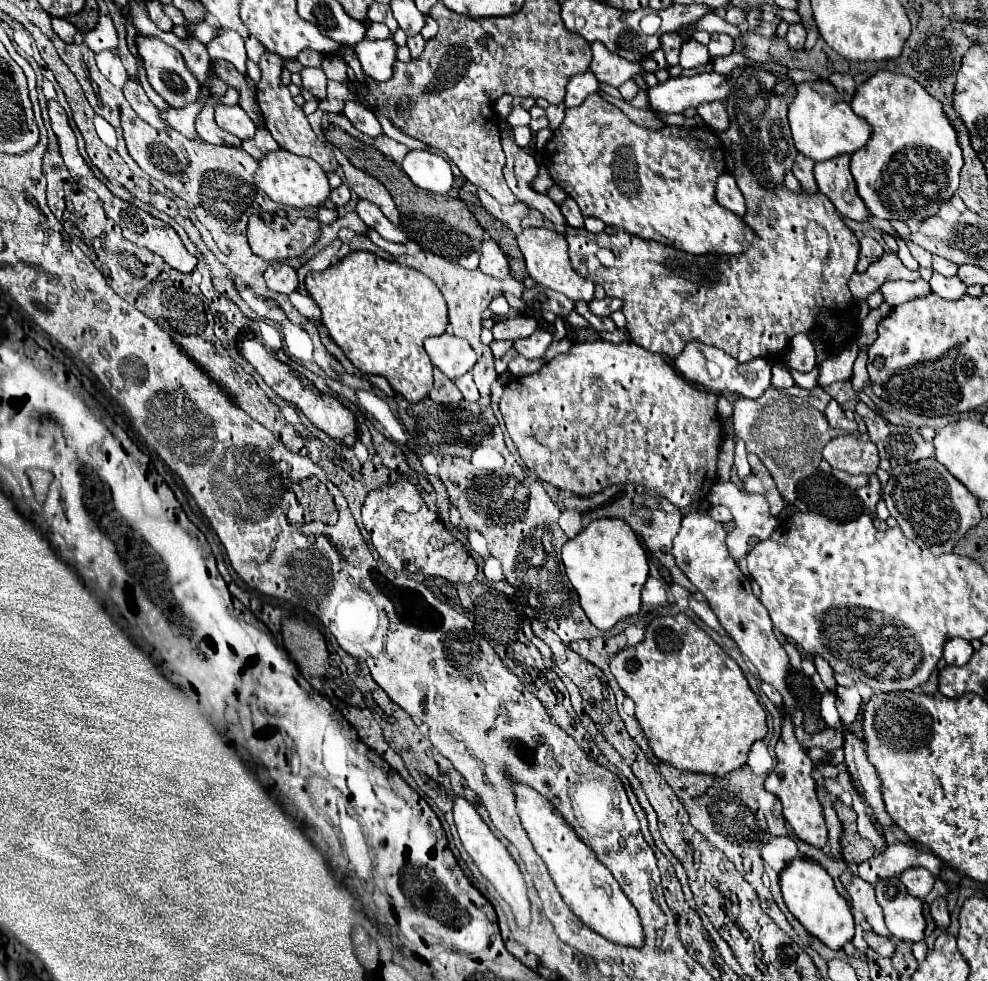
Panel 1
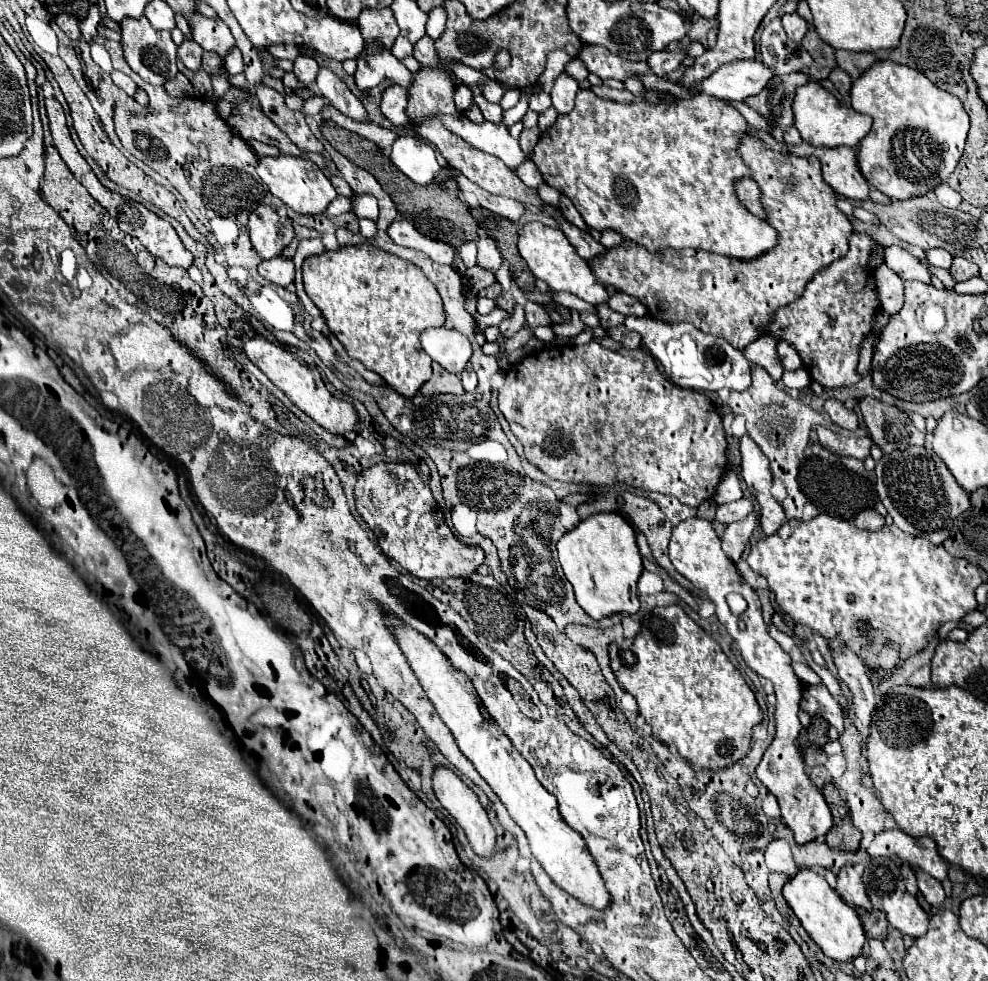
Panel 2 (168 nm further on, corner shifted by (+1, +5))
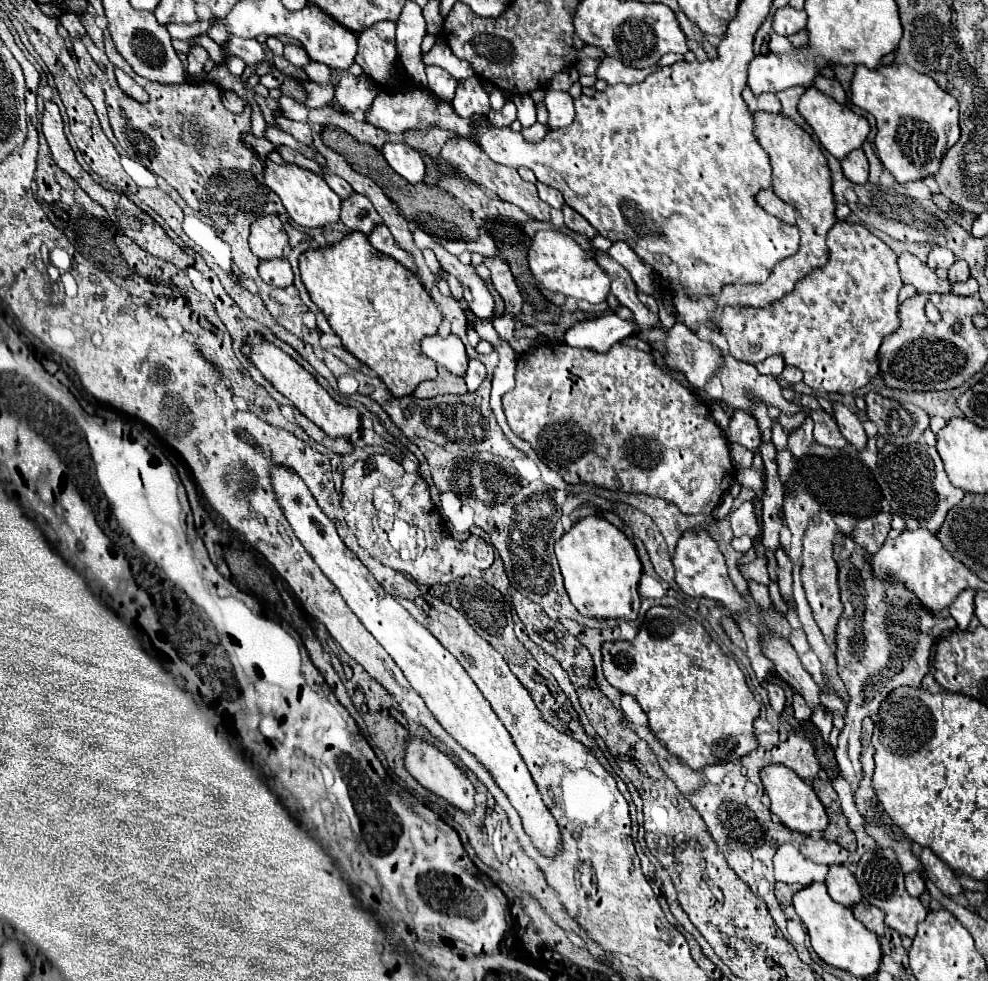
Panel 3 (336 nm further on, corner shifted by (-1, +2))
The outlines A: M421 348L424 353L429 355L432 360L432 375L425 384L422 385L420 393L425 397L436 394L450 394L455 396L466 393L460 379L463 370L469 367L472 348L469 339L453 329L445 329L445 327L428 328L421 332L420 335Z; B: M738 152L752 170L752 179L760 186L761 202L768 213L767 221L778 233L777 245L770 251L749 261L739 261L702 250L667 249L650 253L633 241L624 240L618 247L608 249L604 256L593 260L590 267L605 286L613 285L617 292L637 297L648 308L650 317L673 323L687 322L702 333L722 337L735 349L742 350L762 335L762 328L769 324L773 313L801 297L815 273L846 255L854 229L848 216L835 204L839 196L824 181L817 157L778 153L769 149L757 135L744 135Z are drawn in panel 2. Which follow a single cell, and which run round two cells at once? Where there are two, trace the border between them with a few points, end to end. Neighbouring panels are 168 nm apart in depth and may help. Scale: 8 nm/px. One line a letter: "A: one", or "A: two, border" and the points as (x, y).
A: two, border (432, 362), (436, 361), (449, 372), (459, 376)
B: one

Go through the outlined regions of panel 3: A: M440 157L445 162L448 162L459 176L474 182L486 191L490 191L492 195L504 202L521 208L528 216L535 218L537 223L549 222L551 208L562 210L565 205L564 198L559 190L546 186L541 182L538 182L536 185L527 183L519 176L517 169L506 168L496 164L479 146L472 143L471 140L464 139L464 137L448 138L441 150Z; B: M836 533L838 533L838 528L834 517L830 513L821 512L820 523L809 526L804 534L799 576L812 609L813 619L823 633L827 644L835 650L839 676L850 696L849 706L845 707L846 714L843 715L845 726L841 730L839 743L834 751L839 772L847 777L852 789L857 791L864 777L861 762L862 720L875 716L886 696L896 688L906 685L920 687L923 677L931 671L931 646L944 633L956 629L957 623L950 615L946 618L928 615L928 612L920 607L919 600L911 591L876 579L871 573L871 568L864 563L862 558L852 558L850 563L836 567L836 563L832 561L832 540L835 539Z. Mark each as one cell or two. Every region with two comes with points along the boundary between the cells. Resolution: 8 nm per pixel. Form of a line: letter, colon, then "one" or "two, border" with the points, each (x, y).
A: two, border (536, 185), (538, 196), (550, 208)
B: two, border (838, 567), (836, 582), (841, 603), (841, 615), (836, 626), (835, 650)

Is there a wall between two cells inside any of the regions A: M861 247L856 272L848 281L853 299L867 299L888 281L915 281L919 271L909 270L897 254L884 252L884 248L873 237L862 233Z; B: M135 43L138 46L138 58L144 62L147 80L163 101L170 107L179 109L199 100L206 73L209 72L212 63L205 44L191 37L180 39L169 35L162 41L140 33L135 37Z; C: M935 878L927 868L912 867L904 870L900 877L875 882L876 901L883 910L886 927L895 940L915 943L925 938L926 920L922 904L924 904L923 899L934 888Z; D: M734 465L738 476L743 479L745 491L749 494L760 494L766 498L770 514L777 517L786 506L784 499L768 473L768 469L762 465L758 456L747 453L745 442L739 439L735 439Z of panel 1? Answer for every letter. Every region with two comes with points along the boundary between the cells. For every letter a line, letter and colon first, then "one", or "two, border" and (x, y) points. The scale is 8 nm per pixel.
A: two, border (885, 252), (864, 270), (856, 271)
B: two, border (164, 42), (175, 47), (183, 55), (185, 64), (201, 86)
C: two, border (900, 877), (899, 879), (906, 889), (915, 897), (922, 899)
D: two, border (747, 453), (746, 458), (750, 471), (743, 479)

